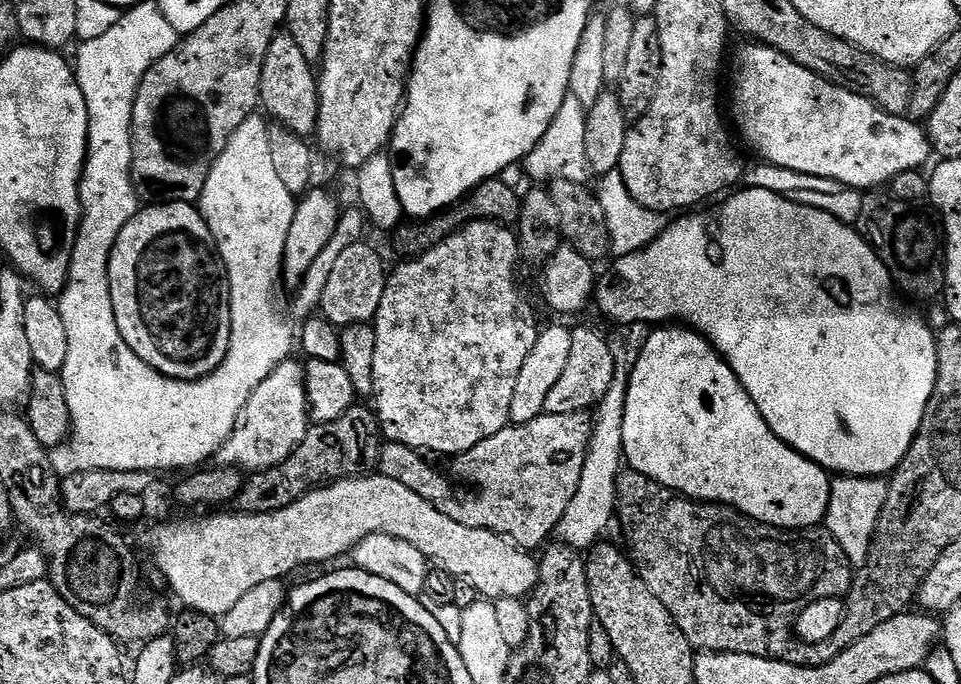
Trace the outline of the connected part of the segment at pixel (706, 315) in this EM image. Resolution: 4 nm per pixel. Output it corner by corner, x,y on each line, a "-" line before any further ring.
745,187
744,192
736,190
727,197
728,201
717,210
716,216
692,216
696,214
684,214
665,227
664,233
647,247
637,252
631,252
625,256
619,257
615,261
616,265
609,270
605,276
601,275
596,281
594,289
594,304
600,307
600,312
608,320
613,320
616,324
648,324
647,326
664,326
669,322
679,322
681,325
687,326
700,333
715,346
716,352
730,366
730,370
734,370
734,374
738,378
738,382
742,382
742,386
746,390
746,394
750,394
750,398
754,402
754,406
758,406
758,410
762,414
762,418
766,422
766,426
770,426
770,430
782,443
788,444
795,452
800,452
807,460
812,460
821,468
832,474
843,474
845,476
879,476
887,477
895,472
897,466
902,462
902,458
906,458
906,454
910,450
910,446
914,442
914,438
920,429
922,418
926,414
926,406
930,402
930,398
934,394
934,386
936,385
936,374
938,372
938,354
936,353
936,337
937,333
928,325
927,319
923,315
915,316
912,312
907,312
904,308
892,304
892,292
888,271
886,266
876,257
876,252
870,245
865,242
855,227
850,224
843,224
838,218
832,217
829,213
823,212
818,208
811,208
810,205
799,205
798,202
788,201
786,196
780,196
777,192
770,190
762,190
761,188

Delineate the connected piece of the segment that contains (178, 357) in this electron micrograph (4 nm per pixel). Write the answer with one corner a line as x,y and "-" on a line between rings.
156,202
151,206
141,207
137,211
136,217
118,234
112,257
108,263
108,281
110,282
110,298
114,302
114,318
118,322
118,330
122,334
126,346
130,346
130,350
134,350
134,354
138,354
138,358
142,358
142,362
146,362
154,370
161,372
163,376
169,376
175,380
201,380
203,376
211,374
224,361
230,350
228,272
220,260
220,251
216,249
216,239
212,237
212,231
209,230
204,215
200,213
196,204

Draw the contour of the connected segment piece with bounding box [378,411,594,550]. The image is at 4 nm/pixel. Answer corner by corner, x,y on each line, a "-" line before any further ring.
587,411
574,414
545,412
525,424
509,423
508,427
498,430
498,434
478,442
478,446
460,453
451,461
452,476
461,485
452,484
450,477
443,476
436,468
431,468
417,449
408,448
405,444
388,442
381,447
378,472
386,478
402,482
402,486
410,486
414,494
426,498
426,502
430,502
437,513
441,512
446,519
452,520
448,522
453,525
497,532
505,540
512,541
517,548
536,550
532,548
539,549
547,545
550,540
548,535
551,532
553,535
559,529
562,514
566,514
566,506
570,506
578,490
578,482
582,478
590,446
593,423
593,417

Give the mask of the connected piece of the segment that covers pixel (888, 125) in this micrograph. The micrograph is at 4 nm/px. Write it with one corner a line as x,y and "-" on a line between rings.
755,42
745,43
745,48
736,56
736,73
732,76
732,116
736,119
736,128
744,135
744,140
760,155
759,159
766,164
773,164
786,170
794,170
798,174
814,174
818,178
830,178
837,180
838,183
847,186
849,189
857,190
876,190
881,186
887,185
898,174
903,171
914,171
923,169
923,164
930,157
930,145
928,142
927,131
917,121
908,119
907,116
891,116
889,112
884,112
877,104
871,104
866,98
854,94
850,90
842,90
826,78
806,70
806,66
798,66
786,54
778,50
768,48
765,44

